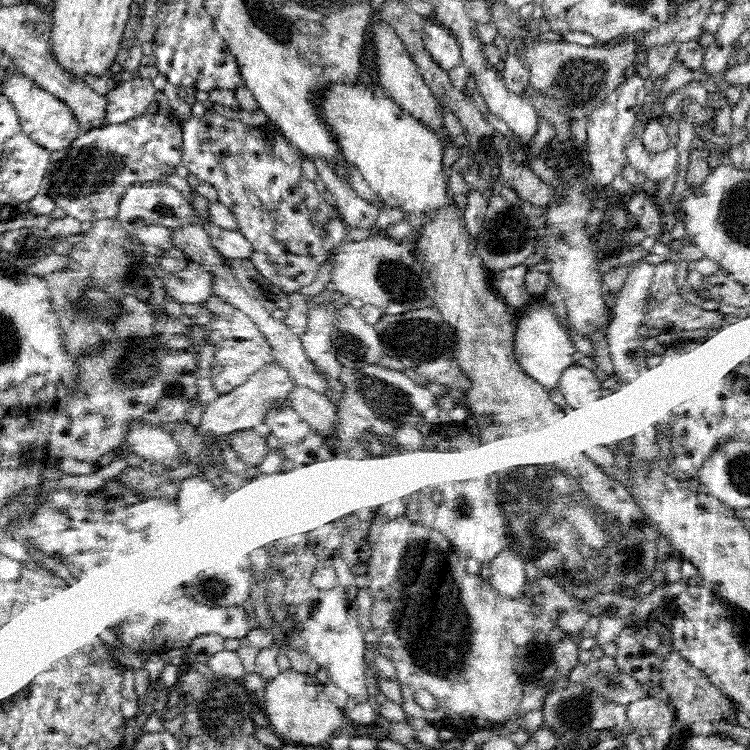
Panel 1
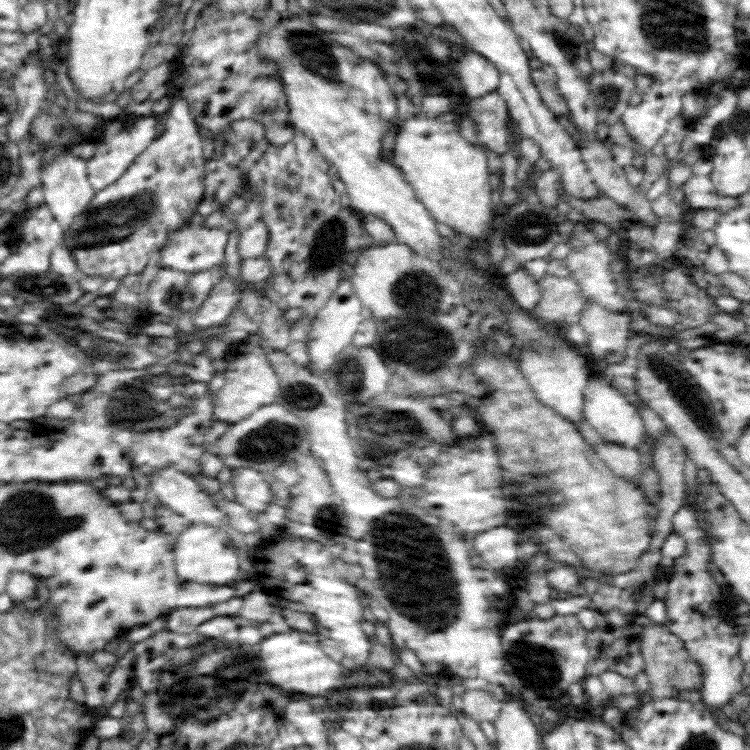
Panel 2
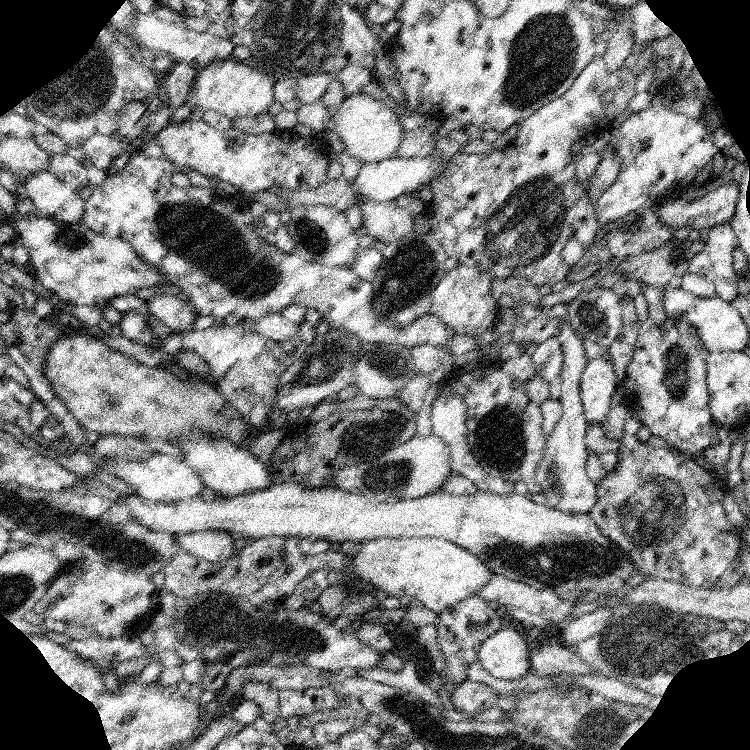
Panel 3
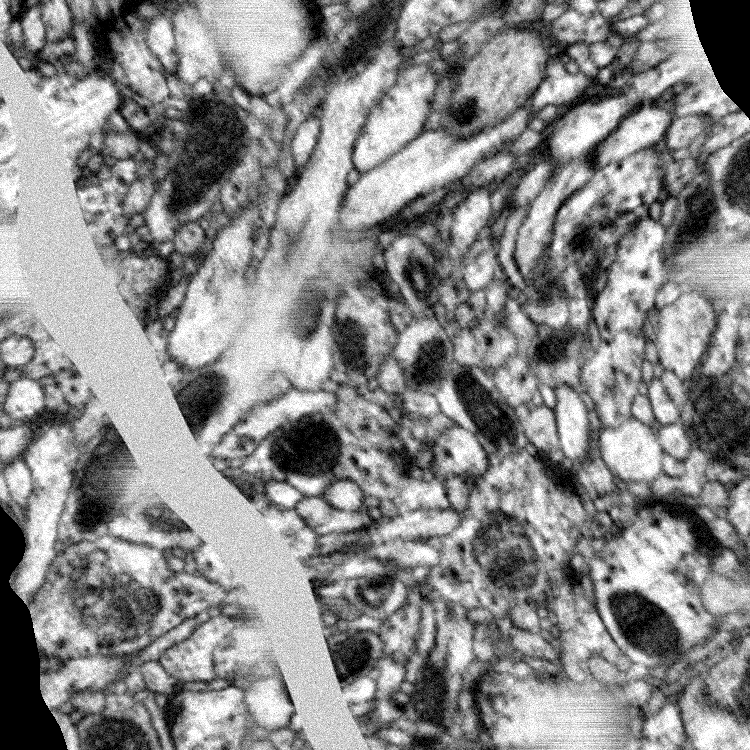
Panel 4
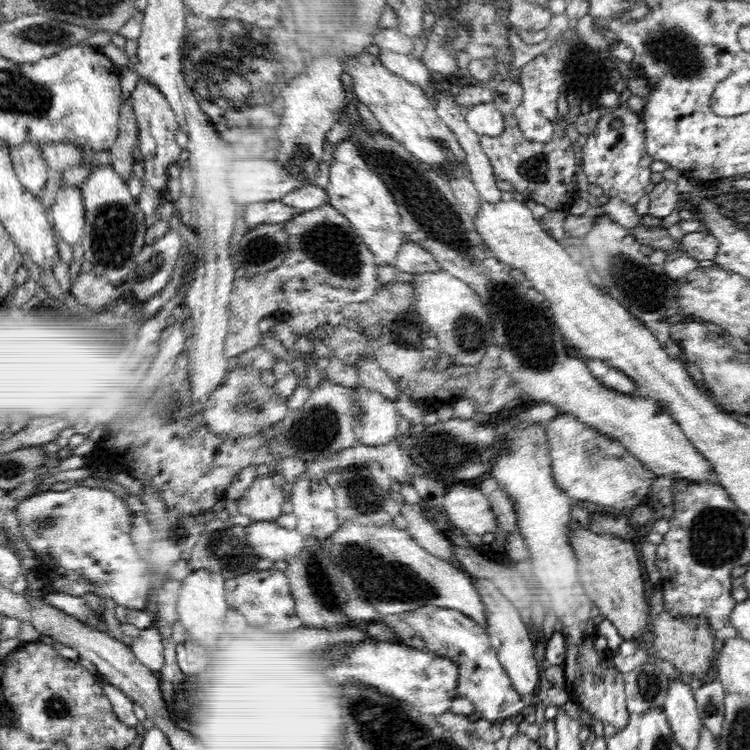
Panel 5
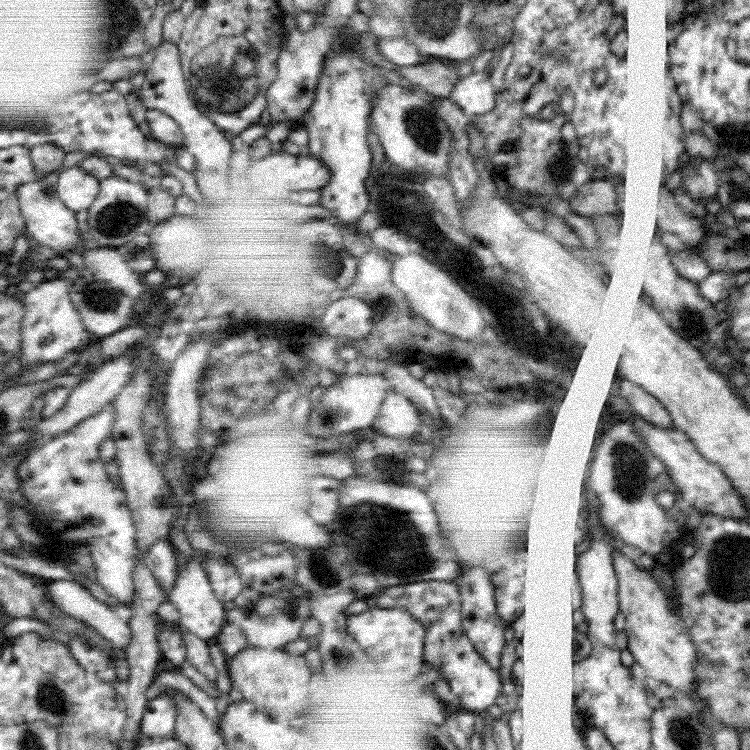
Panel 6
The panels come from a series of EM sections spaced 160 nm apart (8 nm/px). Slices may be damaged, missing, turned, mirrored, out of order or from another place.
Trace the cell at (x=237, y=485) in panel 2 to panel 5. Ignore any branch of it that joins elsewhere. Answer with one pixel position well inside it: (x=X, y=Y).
(x=263, y=501)

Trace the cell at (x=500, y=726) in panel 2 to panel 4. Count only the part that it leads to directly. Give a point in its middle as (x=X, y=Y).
(x=643, y=126)

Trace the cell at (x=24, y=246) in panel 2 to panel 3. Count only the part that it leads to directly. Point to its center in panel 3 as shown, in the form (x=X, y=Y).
(x=713, y=261)

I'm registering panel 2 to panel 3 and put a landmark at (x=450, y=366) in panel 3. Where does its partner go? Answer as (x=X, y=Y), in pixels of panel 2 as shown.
(x=312, y=346)

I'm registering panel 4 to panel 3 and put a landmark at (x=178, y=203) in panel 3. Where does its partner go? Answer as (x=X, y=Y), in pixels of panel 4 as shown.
(x=607, y=234)

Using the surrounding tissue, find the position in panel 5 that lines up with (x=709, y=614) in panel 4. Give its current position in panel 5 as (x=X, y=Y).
(x=31, y=586)

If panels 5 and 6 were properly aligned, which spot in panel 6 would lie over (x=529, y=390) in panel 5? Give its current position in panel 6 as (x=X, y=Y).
(x=537, y=382)

